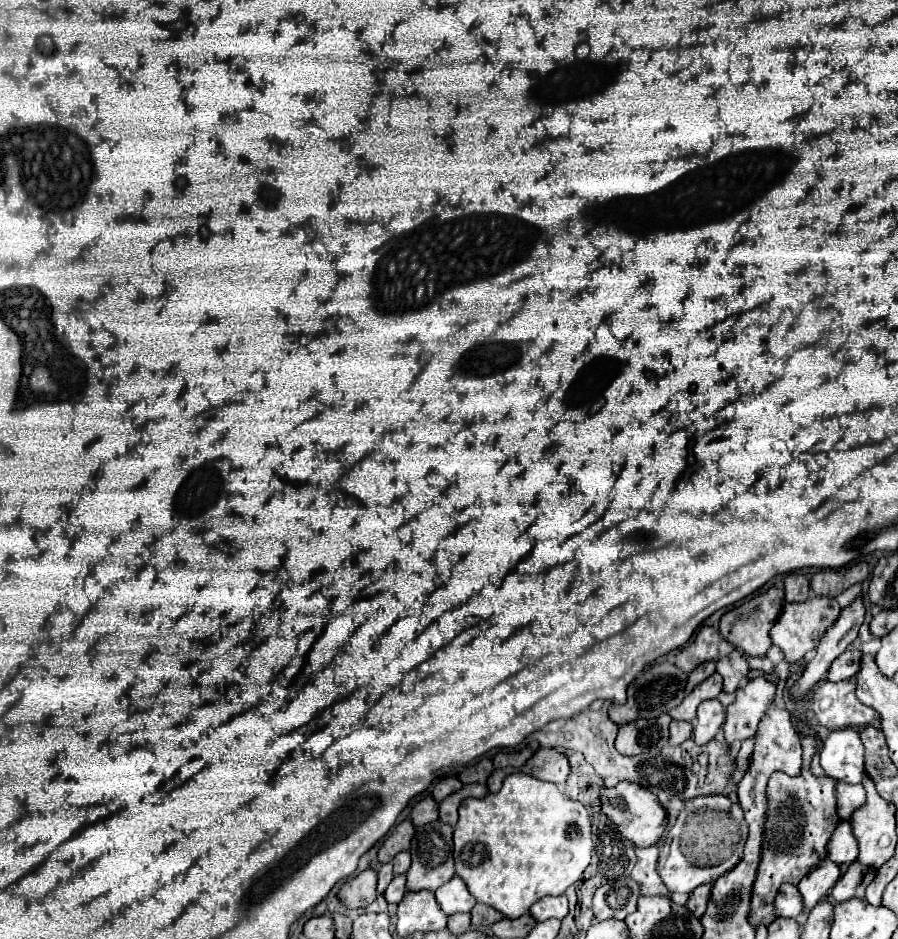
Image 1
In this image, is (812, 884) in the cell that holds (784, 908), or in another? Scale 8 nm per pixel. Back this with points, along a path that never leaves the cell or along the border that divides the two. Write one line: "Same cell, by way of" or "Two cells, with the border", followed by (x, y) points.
Two cells, with the border (797, 885), (799, 895), (802, 895), (803, 912)

